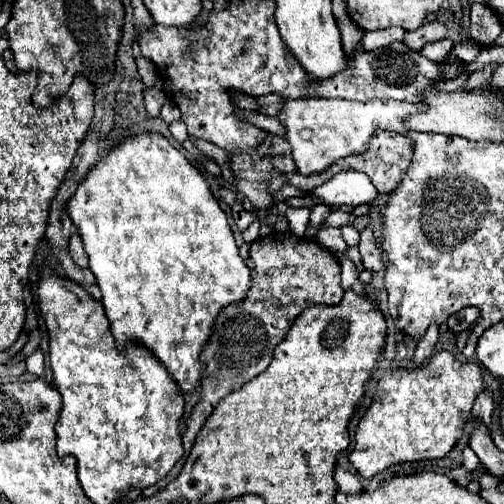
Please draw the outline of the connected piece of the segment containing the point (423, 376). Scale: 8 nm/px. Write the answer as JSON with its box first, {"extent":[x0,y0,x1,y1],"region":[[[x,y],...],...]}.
{"extent":[348,351,486,479],"region":[[[438,351],[432,357],[432,363],[426,369],[418,371],[388,371],[376,389],[376,399],[360,419],[356,429],[356,449],[348,455],[352,467],[364,477],[372,479],[374,475],[390,469],[398,463],[414,463],[424,459],[442,459],[452,447],[460,441],[464,425],[470,421],[470,411],[478,393],[486,389],[482,379],[482,369],[474,363],[458,363],[452,353]]]}

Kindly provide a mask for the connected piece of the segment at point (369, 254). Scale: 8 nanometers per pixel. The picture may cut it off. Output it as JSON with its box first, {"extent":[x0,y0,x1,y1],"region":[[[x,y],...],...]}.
{"extent":[358,227,384,271],"region":[[[366,227],[360,233],[358,249],[360,249],[360,255],[362,255],[362,263],[364,263],[364,267],[368,271],[380,271],[384,267],[384,263],[382,263],[382,249],[380,249],[378,239],[374,237],[372,229]]]}

